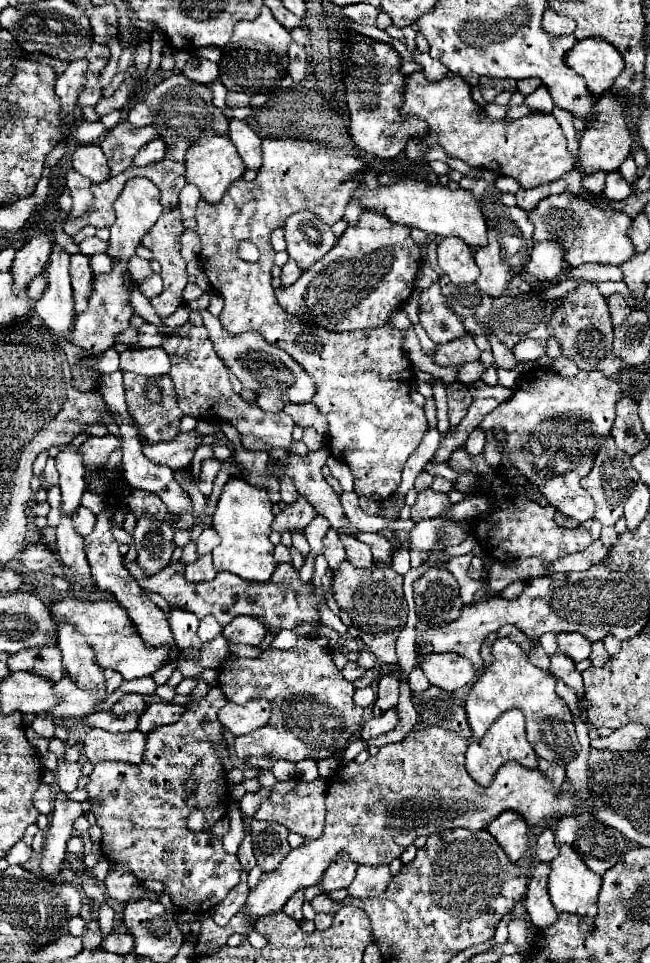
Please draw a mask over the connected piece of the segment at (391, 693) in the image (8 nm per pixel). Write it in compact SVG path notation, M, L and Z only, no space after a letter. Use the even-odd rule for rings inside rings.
M390 672L386 676L380 678L378 682L378 696L376 696L376 702L374 702L374 716L394 708L398 702L398 672Z

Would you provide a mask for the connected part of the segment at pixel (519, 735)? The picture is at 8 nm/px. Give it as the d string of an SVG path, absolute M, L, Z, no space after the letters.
M508 710L504 712L492 726L490 730L484 734L484 738L474 740L468 750L466 750L466 770L468 774L474 778L474 782L478 782L480 786L488 786L496 774L496 770L510 762L516 760L518 764L526 766L526 768L538 768L538 756L532 750L530 742L526 742L526 730L524 730L524 716L520 710Z

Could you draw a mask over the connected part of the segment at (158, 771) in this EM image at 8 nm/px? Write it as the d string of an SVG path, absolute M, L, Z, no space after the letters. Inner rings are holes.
M218 686L210 688L204 698L192 700L186 706L180 722L146 734L144 762L136 766L100 762L94 766L86 786L88 800L96 800L92 804L96 824L104 830L100 840L102 854L110 862L124 864L138 880L162 882L172 902L194 914L210 912L240 882L240 862L224 852L222 840L212 834L194 834L186 828L190 808L200 808L210 824L228 814L230 792L224 766L204 730L206 722L218 720L218 710L224 704L222 690ZM188 774L198 782L190 798L184 792Z

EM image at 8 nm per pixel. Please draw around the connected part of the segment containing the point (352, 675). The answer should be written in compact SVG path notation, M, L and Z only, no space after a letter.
M348 662L348 664L344 666L342 674L344 674L344 678L346 678L346 680L354 682L356 678L360 678L360 676L364 676L364 674L366 674L366 668L358 666L358 662Z

